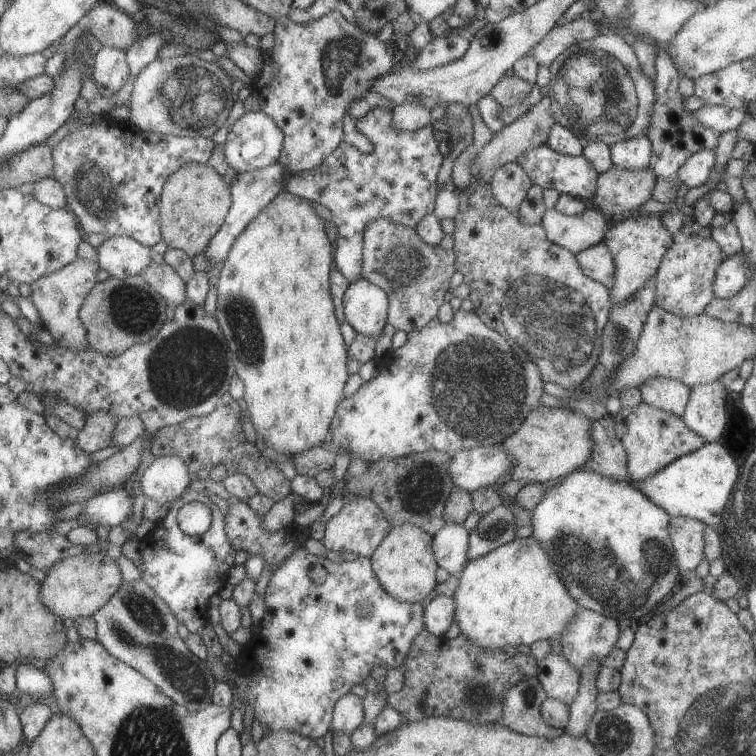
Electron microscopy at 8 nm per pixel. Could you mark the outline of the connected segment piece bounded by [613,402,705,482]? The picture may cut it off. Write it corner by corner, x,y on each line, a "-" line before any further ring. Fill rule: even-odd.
641,402
633,407
622,407
613,417
615,436
619,438
626,456
626,468
631,482
643,482
651,474
665,468
681,455
698,450
705,440
688,430
681,418
665,410

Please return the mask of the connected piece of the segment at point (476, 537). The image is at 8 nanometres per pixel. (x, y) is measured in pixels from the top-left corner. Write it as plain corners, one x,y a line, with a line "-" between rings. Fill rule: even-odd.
499,504
480,516
477,526
468,532
467,559
474,560
515,539
515,520
509,506

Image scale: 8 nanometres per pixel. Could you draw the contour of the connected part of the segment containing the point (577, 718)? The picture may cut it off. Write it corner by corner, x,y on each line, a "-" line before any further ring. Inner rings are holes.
587,662
578,671
579,689
577,696
569,704
569,720
564,729
564,732
571,736
584,736
587,722
598,710
595,706
595,698
599,691
596,688
595,680
601,665
599,662

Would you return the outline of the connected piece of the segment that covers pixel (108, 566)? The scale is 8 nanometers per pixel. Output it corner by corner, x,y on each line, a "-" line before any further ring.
82,553
53,564
46,571
45,580
40,583
39,602
61,619
91,617
109,598
117,592
123,578
116,560
100,553

